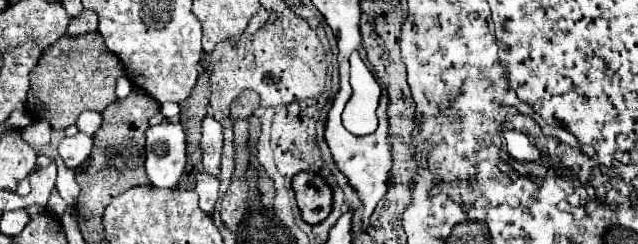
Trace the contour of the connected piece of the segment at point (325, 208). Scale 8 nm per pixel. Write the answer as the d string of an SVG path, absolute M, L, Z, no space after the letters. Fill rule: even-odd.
M302 171L294 175L292 189L296 191L296 203L306 223L318 225L328 217L332 209L332 189L322 177Z

